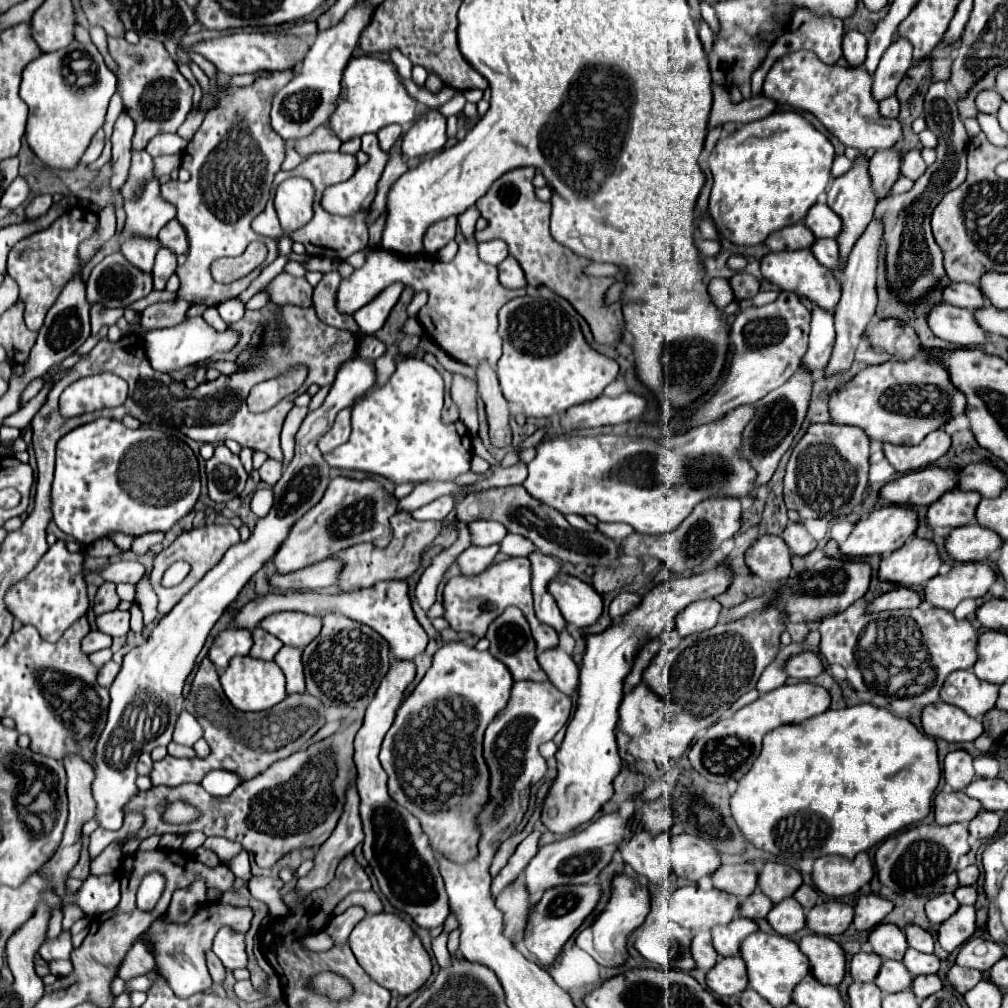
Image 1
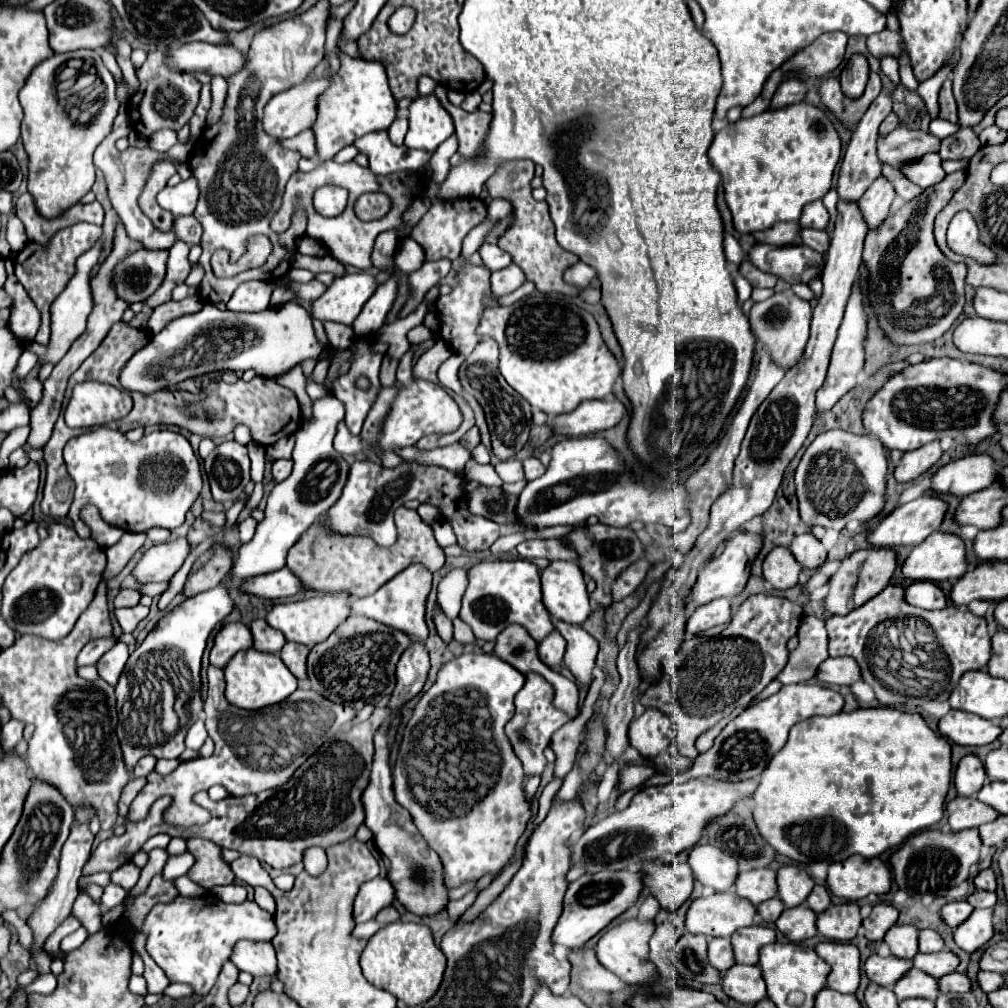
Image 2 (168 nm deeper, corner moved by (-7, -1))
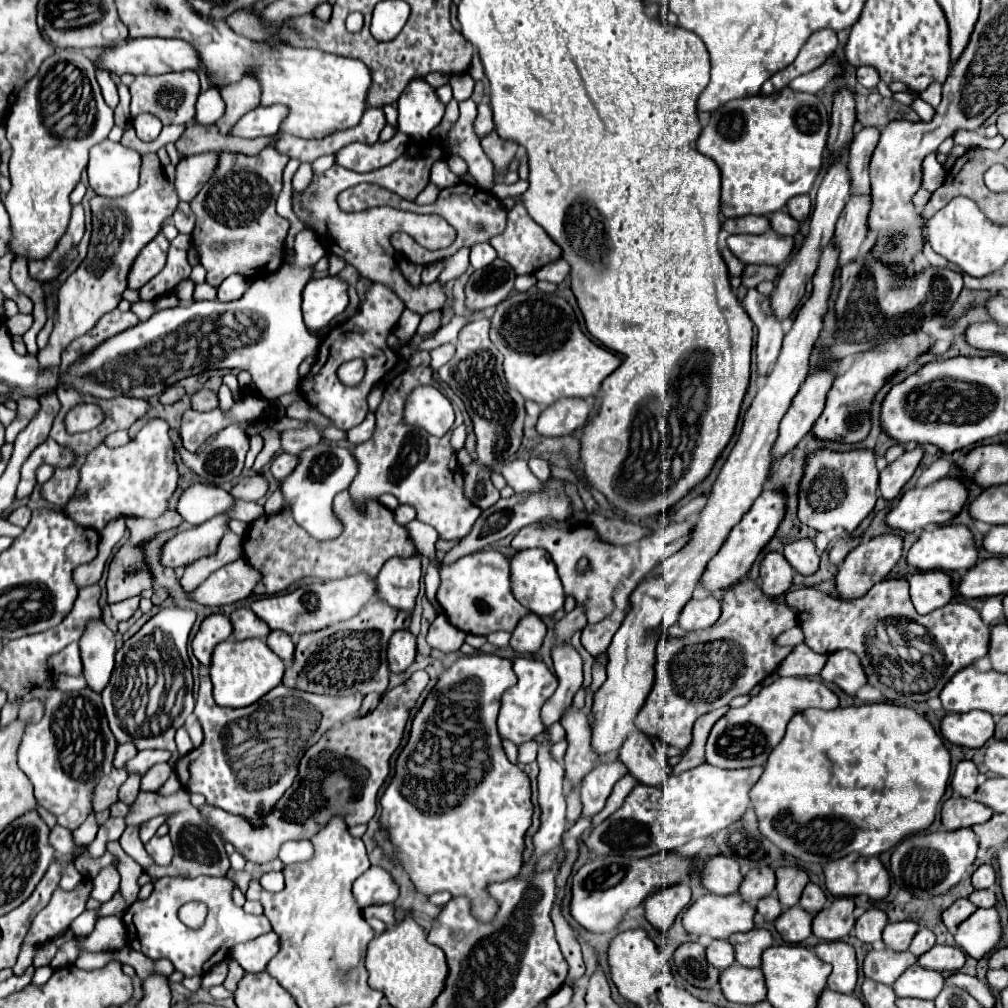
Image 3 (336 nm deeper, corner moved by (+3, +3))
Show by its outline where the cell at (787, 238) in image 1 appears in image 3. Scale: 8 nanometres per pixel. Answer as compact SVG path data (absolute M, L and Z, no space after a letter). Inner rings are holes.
M744 216L742 220L726 220L724 228L730 234L764 234L770 230L770 220L766 216Z

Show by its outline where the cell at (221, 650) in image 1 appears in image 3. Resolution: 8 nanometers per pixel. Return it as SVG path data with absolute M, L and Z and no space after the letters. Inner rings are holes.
M212 614L212 616L208 616L202 622L198 634L194 636L194 642L192 642L194 656L198 658L200 664L210 666L214 648L220 642L228 640L228 638L232 638L232 622L230 622L230 618L224 616L224 614Z

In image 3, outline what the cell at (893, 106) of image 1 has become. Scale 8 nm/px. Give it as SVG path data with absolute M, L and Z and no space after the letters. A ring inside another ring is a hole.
M866 126L862 128L850 146L850 160L848 160L848 168L850 168L850 178L852 178L852 192L868 192L870 190L870 180L868 180L868 164L870 164L870 156L878 144L880 138L880 130L874 126Z

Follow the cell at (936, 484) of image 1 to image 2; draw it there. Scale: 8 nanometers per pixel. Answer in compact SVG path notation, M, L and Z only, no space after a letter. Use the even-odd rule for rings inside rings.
M970 454L946 464L934 474L932 488L942 494L968 496L998 480L998 470L988 454Z

